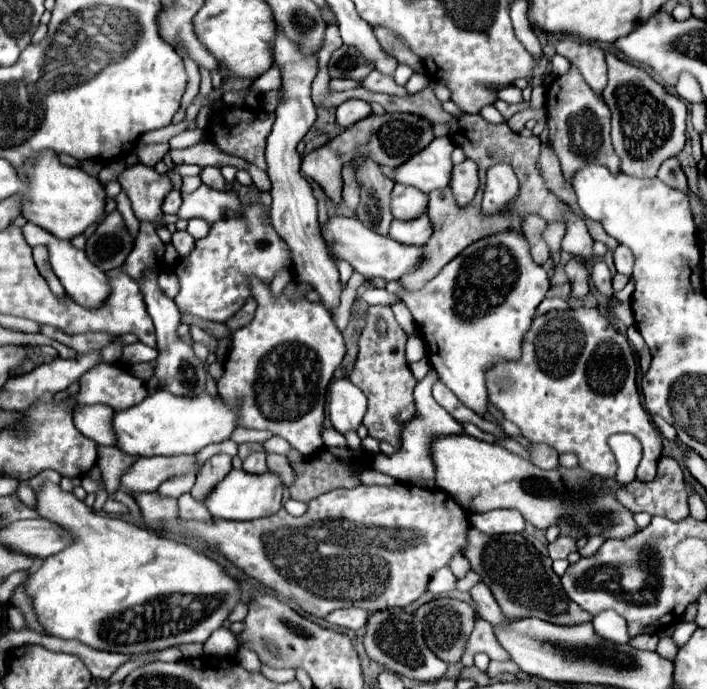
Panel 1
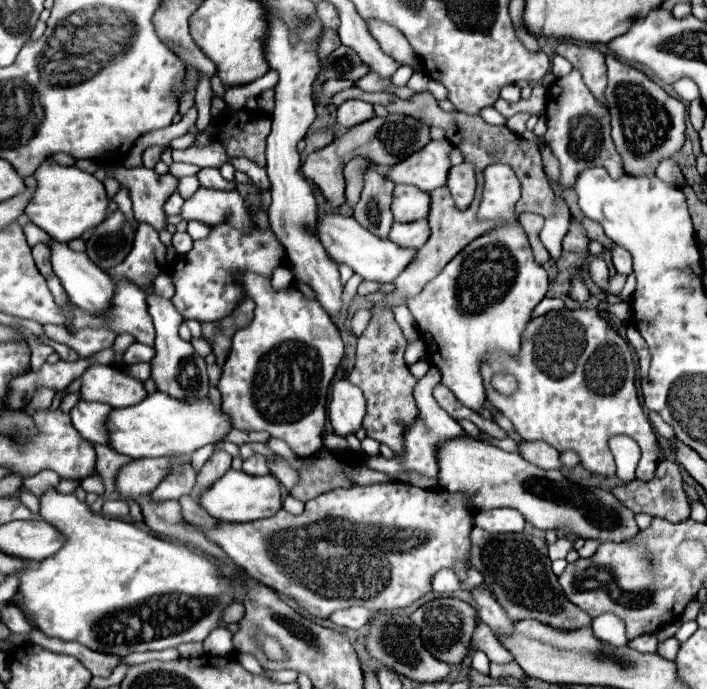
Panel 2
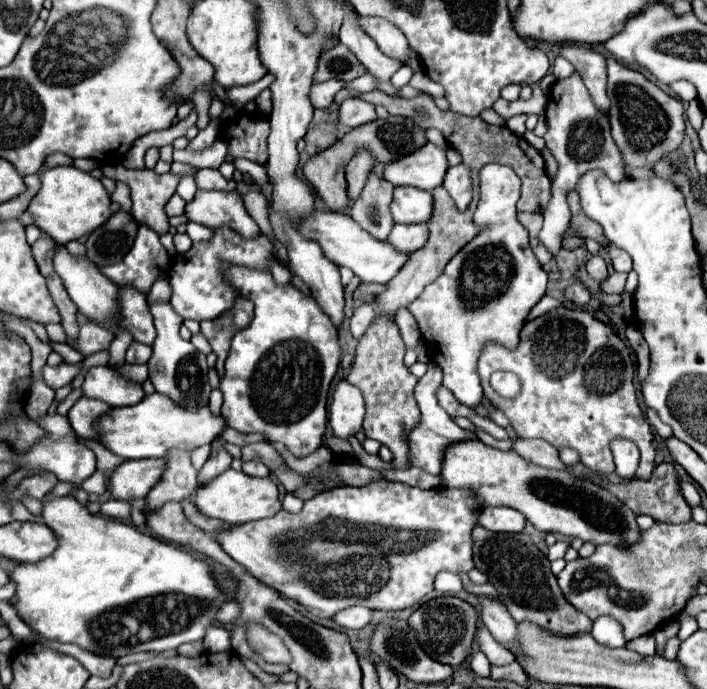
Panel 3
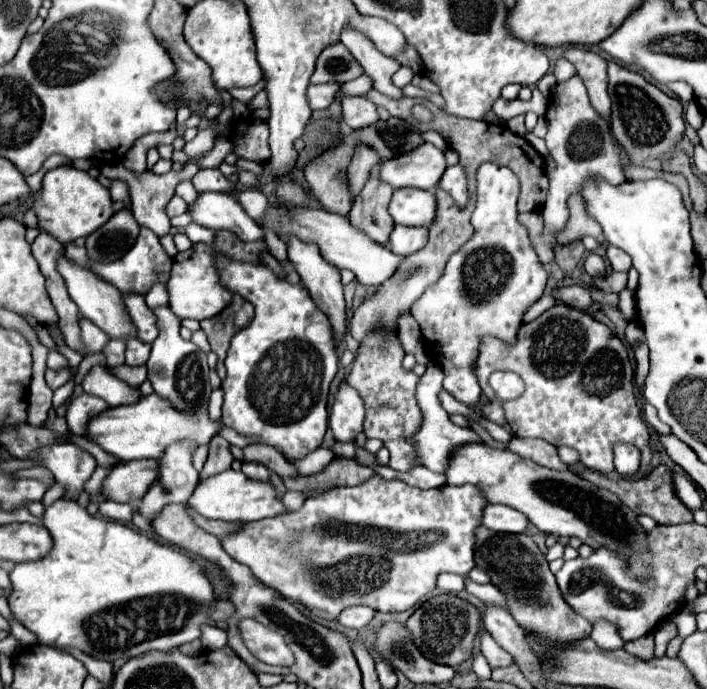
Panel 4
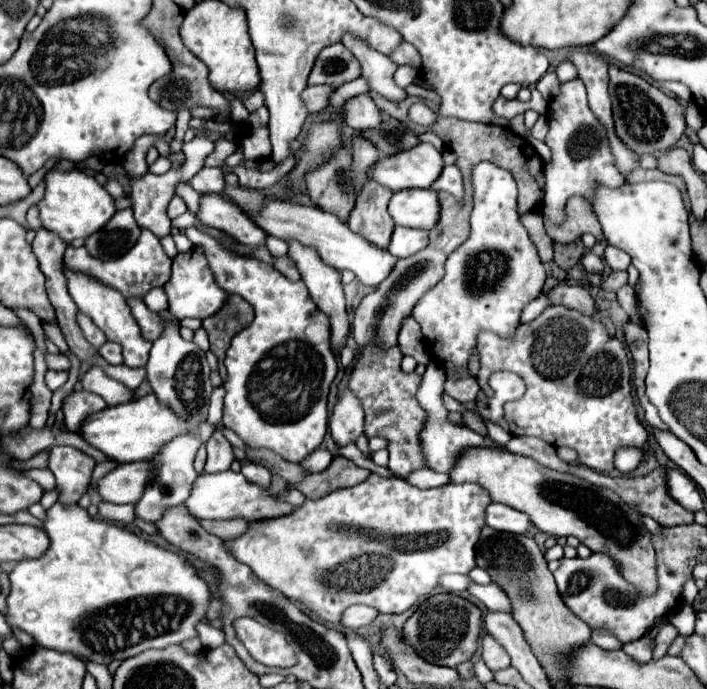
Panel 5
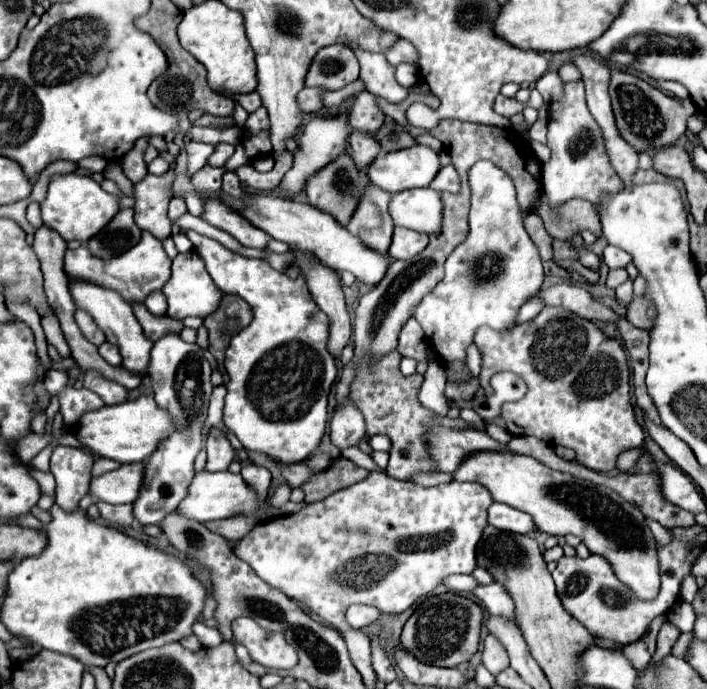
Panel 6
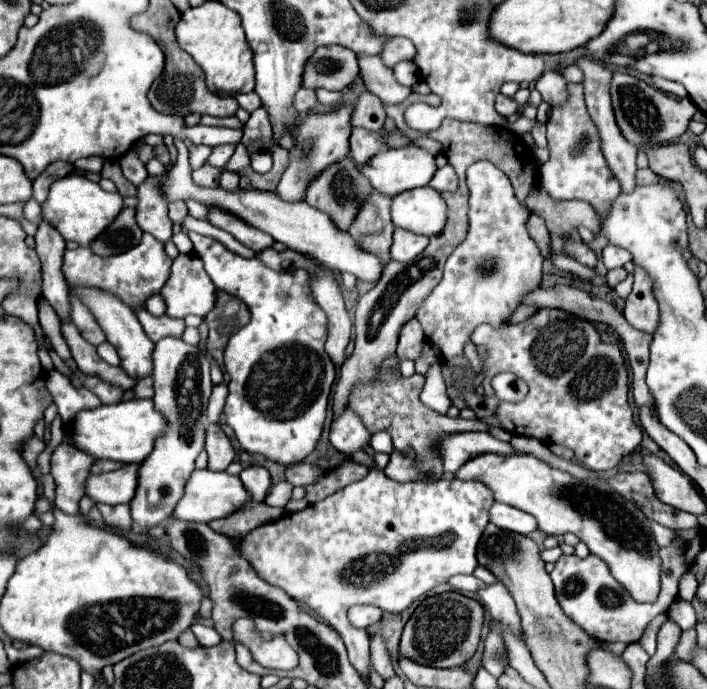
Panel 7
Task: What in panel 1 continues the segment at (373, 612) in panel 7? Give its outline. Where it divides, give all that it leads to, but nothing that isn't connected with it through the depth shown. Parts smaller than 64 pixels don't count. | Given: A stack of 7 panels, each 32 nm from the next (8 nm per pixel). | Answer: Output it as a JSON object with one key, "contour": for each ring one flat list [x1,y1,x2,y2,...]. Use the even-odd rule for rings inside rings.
{"contour":[[346,608,346,610,334,610,330,616,326,616,326,620,342,628,358,630,368,622,368,616,370,612,364,612,364,608]]}

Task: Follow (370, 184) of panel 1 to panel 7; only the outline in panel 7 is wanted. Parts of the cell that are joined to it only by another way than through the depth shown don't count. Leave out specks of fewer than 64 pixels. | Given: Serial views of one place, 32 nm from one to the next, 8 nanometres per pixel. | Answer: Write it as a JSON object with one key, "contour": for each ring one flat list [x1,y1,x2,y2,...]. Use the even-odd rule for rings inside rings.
{"contour":[[374,190,364,202,356,220,352,222,352,228,348,230,350,236,356,240,356,244,364,248,364,252,380,256,384,264,392,260,390,246,394,224,390,220,390,200,392,200,390,196,384,196]]}

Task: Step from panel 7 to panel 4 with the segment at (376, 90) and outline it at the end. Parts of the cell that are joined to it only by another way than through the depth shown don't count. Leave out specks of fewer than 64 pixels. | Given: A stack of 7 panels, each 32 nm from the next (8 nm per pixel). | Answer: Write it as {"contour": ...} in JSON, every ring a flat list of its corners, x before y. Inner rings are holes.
{"contour":[[346,28,342,32,342,40,340,40,350,52,352,56,362,64,364,74,372,80,372,88,382,92,388,98,404,98,404,92,400,88,396,88,392,84,392,74,398,70,396,68,396,60,384,56,382,52,378,52,374,48,374,44,362,36,360,32,354,32,352,28]]}

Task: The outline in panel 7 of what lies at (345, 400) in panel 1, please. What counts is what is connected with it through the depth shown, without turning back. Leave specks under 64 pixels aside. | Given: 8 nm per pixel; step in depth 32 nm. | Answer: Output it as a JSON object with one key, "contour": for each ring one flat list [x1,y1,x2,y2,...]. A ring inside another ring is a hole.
{"contour":[[346,408,346,412,332,422,330,442,342,454,362,452,366,446,370,446,370,438,372,434,350,408]]}

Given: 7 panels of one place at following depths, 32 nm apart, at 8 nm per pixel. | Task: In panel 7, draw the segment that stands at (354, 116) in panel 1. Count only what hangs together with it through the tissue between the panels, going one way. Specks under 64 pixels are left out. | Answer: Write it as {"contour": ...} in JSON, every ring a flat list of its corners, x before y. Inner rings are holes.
{"contour":[[370,92,360,94,352,114,352,126,360,126,366,130,382,130,384,120,386,120,386,110,380,98]]}

